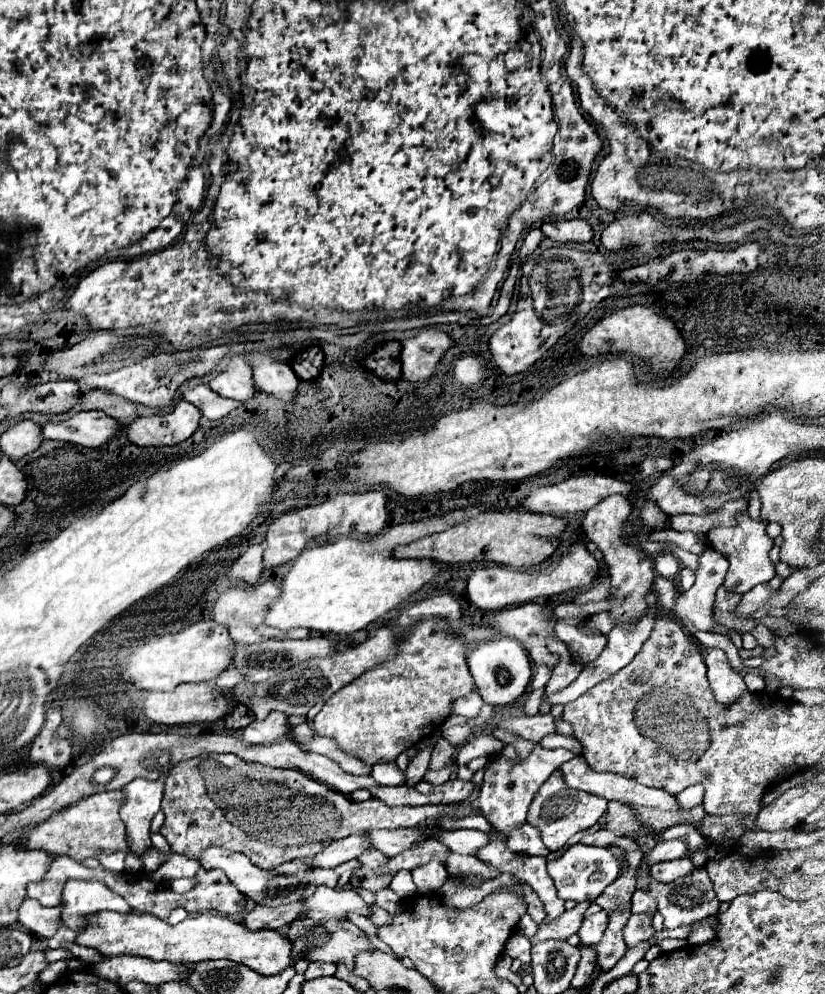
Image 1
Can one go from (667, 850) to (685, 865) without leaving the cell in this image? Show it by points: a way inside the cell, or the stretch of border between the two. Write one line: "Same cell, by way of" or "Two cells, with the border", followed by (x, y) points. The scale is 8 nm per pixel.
Two cells, with the border (649, 871), (650, 868), (653, 867), (653, 865), (656, 865), (657, 863), (663, 861), (672, 861), (675, 859), (680, 859), (684, 856), (688, 856)

